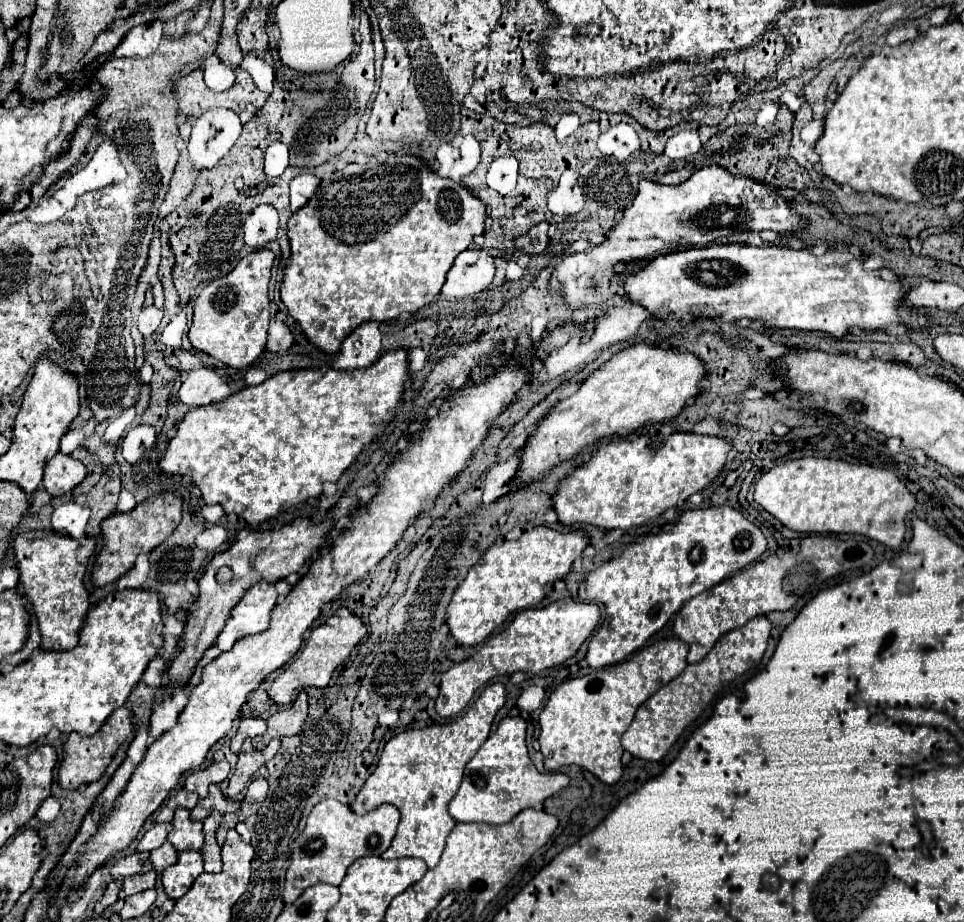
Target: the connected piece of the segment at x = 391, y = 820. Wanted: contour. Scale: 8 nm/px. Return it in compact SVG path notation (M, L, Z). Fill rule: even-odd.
M336 799L320 801L308 815L304 831L292 845L290 867L286 871L286 885L284 885L284 903L288 905L294 903L304 889L308 889L318 881L340 885L346 875L346 869L352 865L354 859L368 855L382 855L394 839L398 821L400 813L392 805L380 805L366 815L356 815L348 805Z

